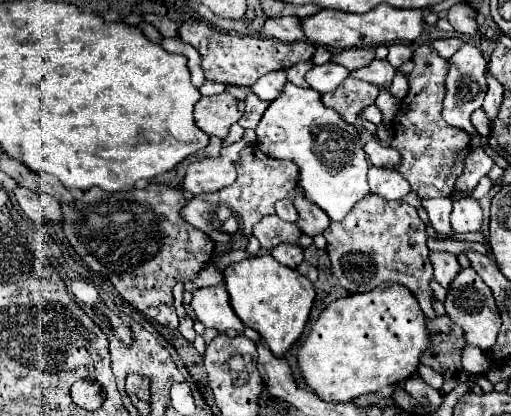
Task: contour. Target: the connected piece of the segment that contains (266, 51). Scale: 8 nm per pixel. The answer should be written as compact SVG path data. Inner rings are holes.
M190 19L182 23L182 27L178 29L178 35L182 41L190 43L202 55L202 69L204 69L206 81L216 81L222 85L236 85L236 87L252 87L256 79L260 79L270 71L290 69L300 61L312 61L316 51L316 47L308 41L284 43L284 41L266 39L266 37L228 35L202 23L200 19Z

